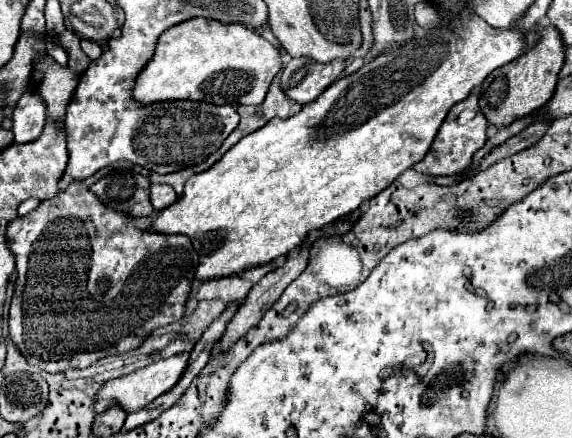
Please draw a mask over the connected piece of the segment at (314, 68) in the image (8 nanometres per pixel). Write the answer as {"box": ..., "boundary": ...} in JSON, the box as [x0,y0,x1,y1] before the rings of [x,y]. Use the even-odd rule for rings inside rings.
{"box":[282,57,344,105],"boundary":[[[308,57],[292,59],[282,69],[282,91],[288,95],[288,99],[308,105],[316,101],[324,89],[336,81],[344,71],[344,61],[330,61],[330,63],[318,63],[310,61]]]}

